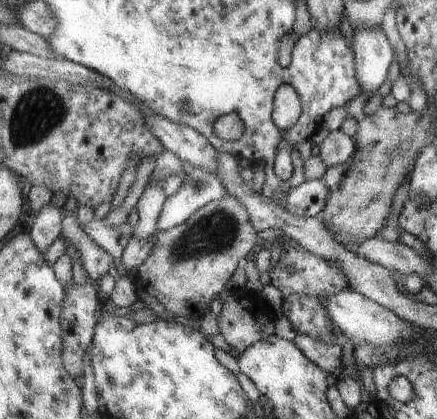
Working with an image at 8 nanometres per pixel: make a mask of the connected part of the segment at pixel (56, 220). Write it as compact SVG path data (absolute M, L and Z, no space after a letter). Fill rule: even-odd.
M47 203L33 221L31 233L37 243L37 247L47 253L49 247L55 243L55 239L63 237L63 207L55 207L53 203Z

